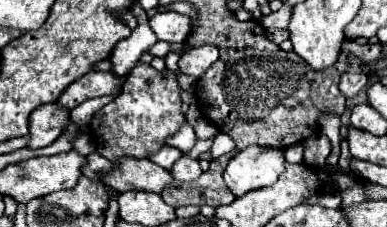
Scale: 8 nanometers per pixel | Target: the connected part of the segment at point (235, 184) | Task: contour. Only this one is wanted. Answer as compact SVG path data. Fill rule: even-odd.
M248 147L230 159L224 181L236 195L274 185L284 171L284 153L274 147Z

